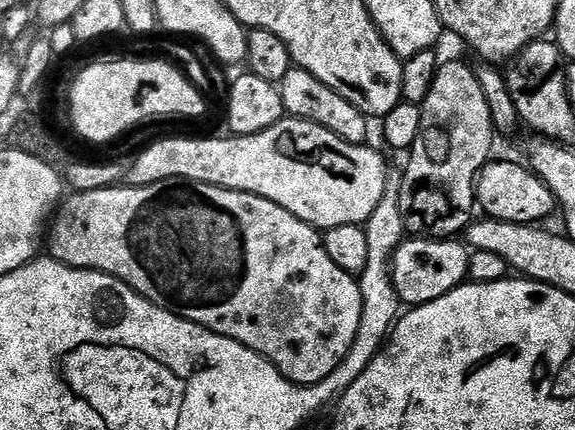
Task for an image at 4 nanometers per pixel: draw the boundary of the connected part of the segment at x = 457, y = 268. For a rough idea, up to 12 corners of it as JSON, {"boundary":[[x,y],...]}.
{"boundary":[[406,238],[387,263],[410,308],[461,286],[470,252],[460,242]]}

